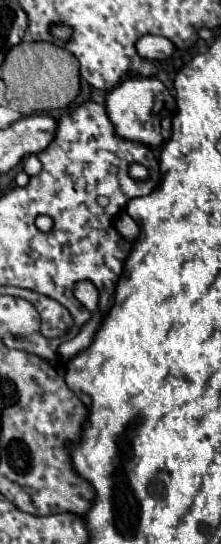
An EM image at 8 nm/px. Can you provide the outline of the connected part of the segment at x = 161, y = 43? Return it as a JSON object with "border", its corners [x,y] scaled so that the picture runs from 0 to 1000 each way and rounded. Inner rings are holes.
{"border":[[[665,63],[620,77],[620,96],[665,110],[747,110],[792,96],[792,85],[747,66]]]}

